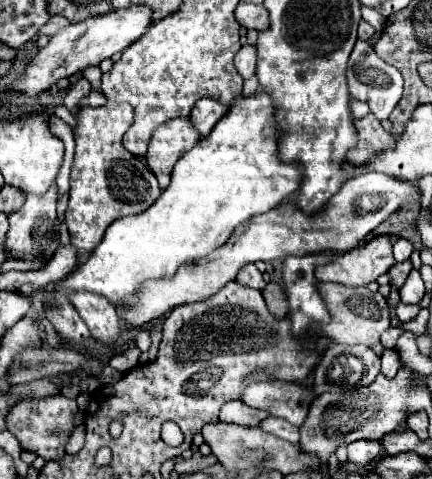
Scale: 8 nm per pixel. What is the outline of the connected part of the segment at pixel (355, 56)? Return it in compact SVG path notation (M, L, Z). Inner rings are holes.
M362 40L356 42L356 46L350 54L350 60L348 60L346 78L348 78L352 98L368 102L370 110L374 112L374 116L378 120L388 118L390 112L394 110L394 106L398 104L398 100L402 98L402 74L394 66L382 62L368 42L362 42Z

